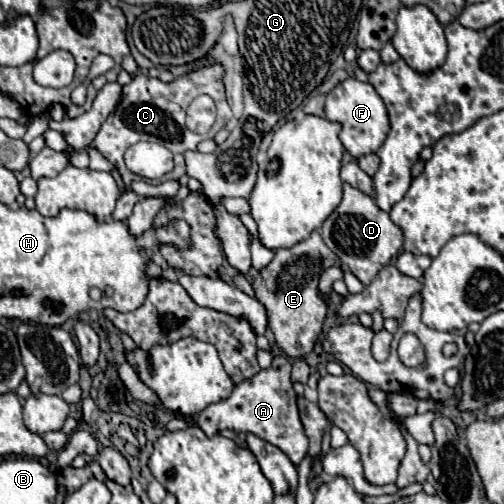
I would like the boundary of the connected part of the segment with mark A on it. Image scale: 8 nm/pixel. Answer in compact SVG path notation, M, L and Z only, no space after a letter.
M276 355L268 369L262 369L256 377L238 383L232 395L224 401L208 405L198 415L198 427L208 435L216 435L222 429L254 433L260 439L280 447L294 465L298 465L308 453L308 437L304 437L304 425L300 425L300 415L296 407L296 393L290 381L292 361L284 355Z

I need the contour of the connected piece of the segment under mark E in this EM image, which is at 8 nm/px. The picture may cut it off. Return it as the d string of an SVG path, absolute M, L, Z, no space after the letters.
M312 233L310 239L302 245L294 245L292 249L278 249L272 263L260 271L260 275L254 281L256 299L266 305L270 329L274 331L278 347L292 359L300 359L308 355L322 331L322 323L326 319L326 313L330 307L338 305L344 297L338 293L330 293L328 301L320 297L316 275L320 275L328 267L340 267L336 255L328 251L322 237L318 233Z

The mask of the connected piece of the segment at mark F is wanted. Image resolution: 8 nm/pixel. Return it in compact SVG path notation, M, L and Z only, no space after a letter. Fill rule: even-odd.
M356 77L344 79L326 95L324 111L326 111L328 121L336 121L342 125L340 141L346 147L346 151L356 159L362 155L374 153L384 143L384 139L390 131L384 101L380 101L380 95L376 93L376 89L372 89L372 85L358 81Z

